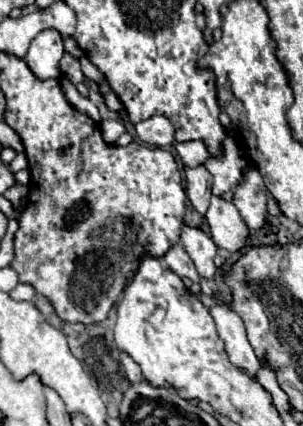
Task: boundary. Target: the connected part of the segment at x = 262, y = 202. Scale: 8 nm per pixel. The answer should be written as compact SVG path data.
M244 166L242 168L242 178L238 180L234 188L234 206L238 208L242 220L246 222L248 228L256 230L262 228L266 222L266 202L268 202L268 192L266 184L256 168Z

